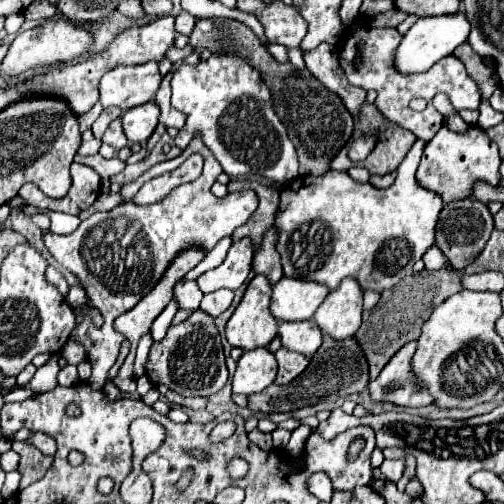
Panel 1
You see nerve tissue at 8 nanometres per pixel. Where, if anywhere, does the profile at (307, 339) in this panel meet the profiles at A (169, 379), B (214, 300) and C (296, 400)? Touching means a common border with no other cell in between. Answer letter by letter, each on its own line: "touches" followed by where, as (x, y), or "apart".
A: apart
B: apart
C: touches (319, 347)

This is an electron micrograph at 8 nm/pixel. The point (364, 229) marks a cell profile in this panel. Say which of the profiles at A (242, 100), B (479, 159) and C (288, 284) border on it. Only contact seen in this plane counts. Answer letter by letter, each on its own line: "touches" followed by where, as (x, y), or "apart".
A: touches (291, 181)
B: touches (420, 185)
C: touches (309, 280)

